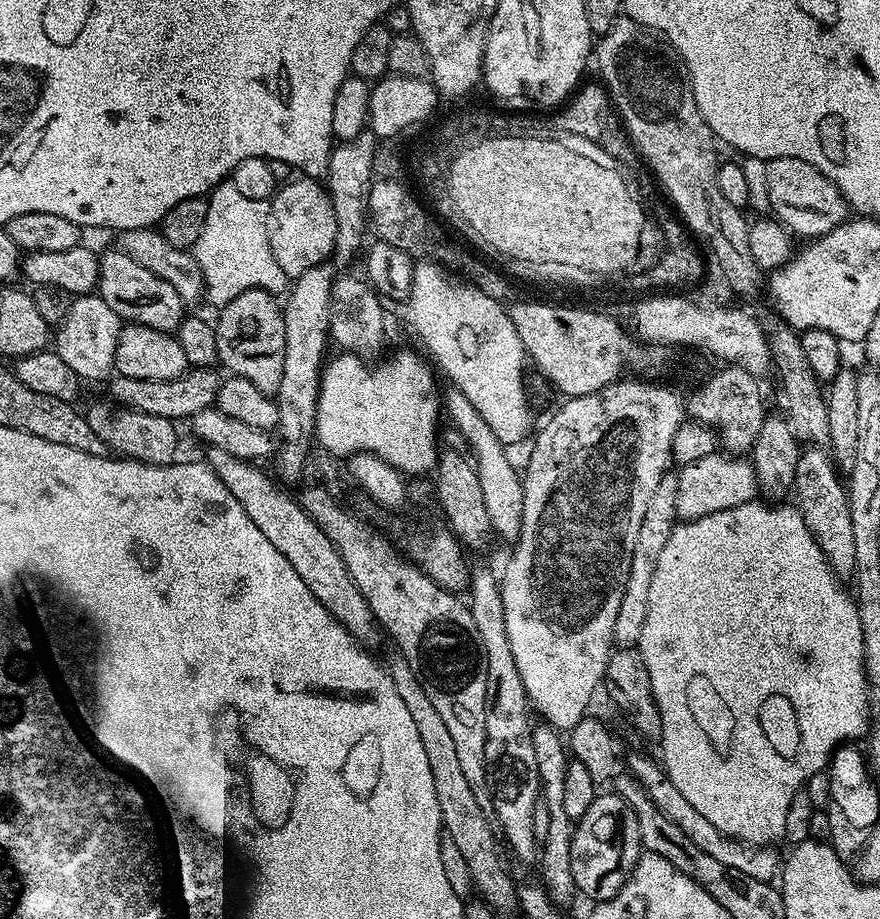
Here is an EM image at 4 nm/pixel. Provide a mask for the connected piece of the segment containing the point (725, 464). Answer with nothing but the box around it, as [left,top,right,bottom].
[676,454,758,521]

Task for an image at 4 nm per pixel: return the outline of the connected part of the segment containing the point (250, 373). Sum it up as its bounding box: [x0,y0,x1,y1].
[214,288,286,397]

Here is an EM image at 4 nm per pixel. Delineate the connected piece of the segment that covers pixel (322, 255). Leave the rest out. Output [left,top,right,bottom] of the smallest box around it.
[267,178,336,278]

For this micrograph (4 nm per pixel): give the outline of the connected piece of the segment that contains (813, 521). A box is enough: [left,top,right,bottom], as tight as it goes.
[793,446,854,579]

